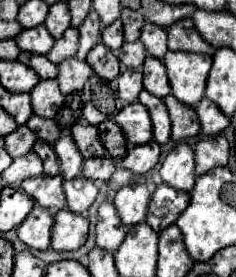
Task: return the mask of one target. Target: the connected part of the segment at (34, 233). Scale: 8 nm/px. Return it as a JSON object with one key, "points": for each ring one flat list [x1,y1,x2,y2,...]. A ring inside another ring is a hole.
{"points":[[34,205,30,215,24,219,24,223,16,227,18,239,24,241,30,249,48,249,50,231,52,231,52,215,50,211,38,205]]}

